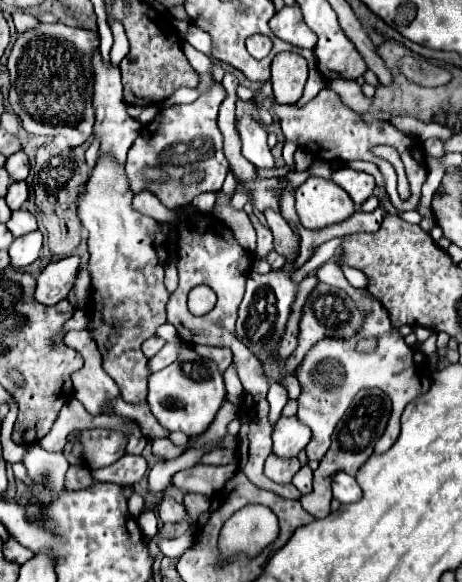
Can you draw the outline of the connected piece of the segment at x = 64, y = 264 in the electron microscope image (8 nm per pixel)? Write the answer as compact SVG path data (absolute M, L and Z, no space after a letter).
M69 256L47 264L37 278L35 300L45 306L53 306L65 300L75 284L77 270L79 270L79 256Z

